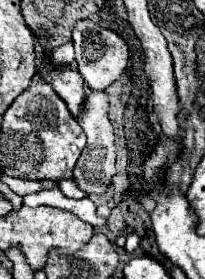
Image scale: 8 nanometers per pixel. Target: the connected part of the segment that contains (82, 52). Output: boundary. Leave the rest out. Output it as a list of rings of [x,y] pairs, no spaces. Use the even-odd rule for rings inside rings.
[[[83,19],[83,21],[77,21],[73,29],[73,45],[75,45],[79,73],[83,75],[85,83],[91,89],[107,89],[113,81],[117,81],[125,73],[125,67],[129,63],[129,47],[119,33],[105,29],[95,21]]]

